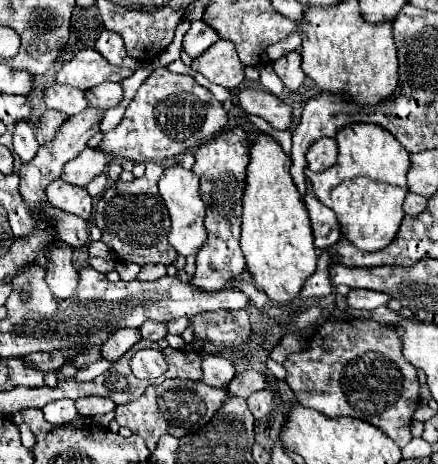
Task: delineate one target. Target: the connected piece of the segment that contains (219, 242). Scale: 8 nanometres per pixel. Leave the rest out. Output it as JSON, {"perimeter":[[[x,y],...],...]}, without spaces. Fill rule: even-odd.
{"perimeter":[[[241,128],[223,132],[219,136],[215,136],[213,140],[205,142],[199,146],[199,150],[195,152],[195,166],[193,172],[197,176],[201,176],[201,198],[205,200],[207,206],[207,214],[205,214],[205,230],[207,230],[207,240],[203,242],[203,248],[199,248],[197,252],[197,272],[191,278],[191,284],[195,284],[195,288],[201,288],[203,292],[219,292],[221,288],[227,288],[227,282],[233,280],[235,276],[239,276],[245,270],[245,260],[243,260],[243,252],[239,245],[241,234],[241,194],[243,194],[243,186],[245,186],[245,170],[249,164],[249,142],[247,136]]]}

